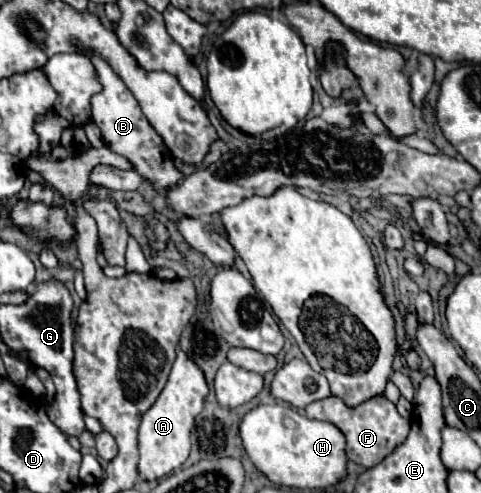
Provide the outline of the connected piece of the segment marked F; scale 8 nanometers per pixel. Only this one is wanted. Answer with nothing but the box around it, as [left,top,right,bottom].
[305,396,411,468]

